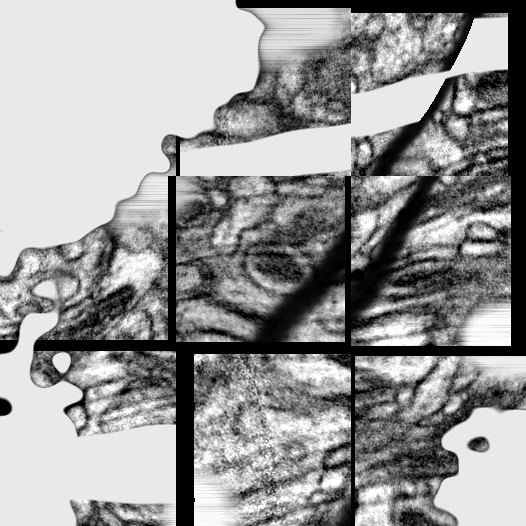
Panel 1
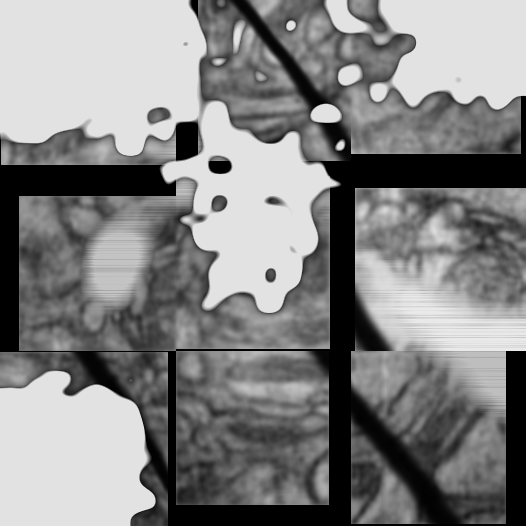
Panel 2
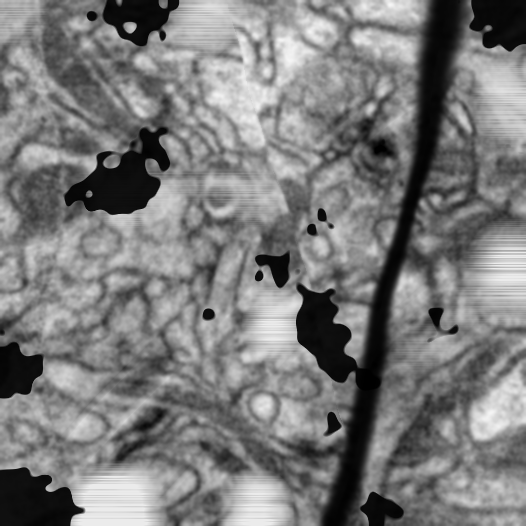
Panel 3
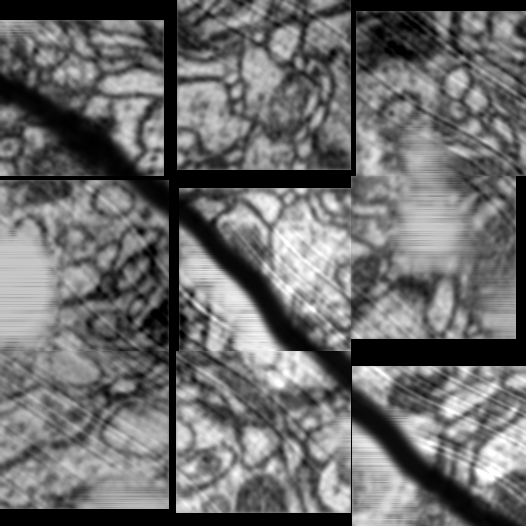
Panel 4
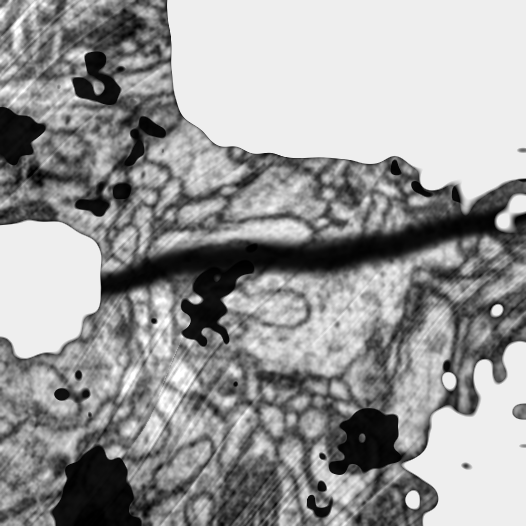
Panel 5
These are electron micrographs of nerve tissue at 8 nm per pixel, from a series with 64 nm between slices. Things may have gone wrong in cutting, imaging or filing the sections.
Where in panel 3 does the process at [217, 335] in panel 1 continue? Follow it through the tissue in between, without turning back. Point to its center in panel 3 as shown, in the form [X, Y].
[255, 354]

